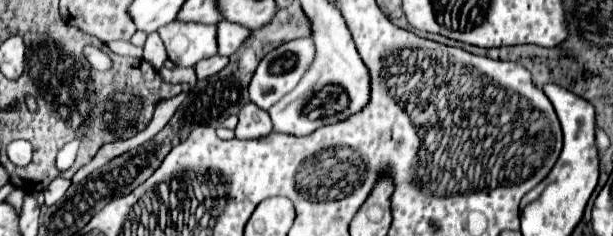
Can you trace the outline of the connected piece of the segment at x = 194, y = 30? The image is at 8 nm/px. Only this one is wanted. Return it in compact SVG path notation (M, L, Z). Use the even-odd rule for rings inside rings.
M173 20L157 30L169 60L177 66L195 66L203 58L217 54L217 26Z

